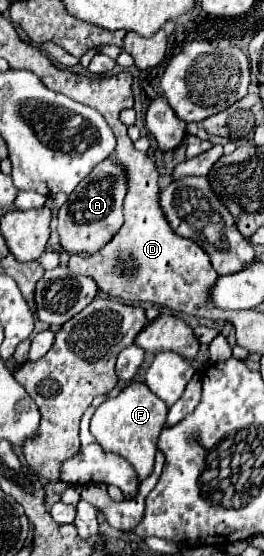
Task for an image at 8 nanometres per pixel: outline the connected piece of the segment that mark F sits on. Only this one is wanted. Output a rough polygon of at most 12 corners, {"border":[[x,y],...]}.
{"border":[[128,383],[94,413],[90,431],[140,479],[154,467],[168,407]]}

